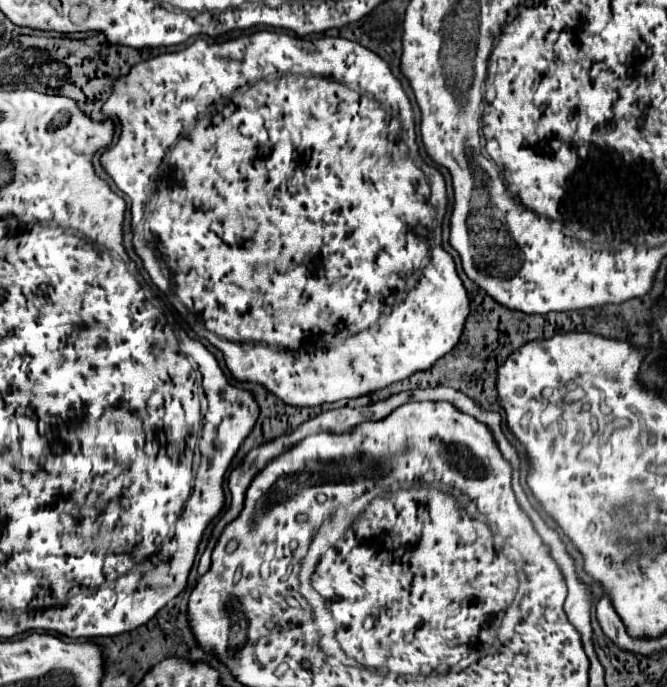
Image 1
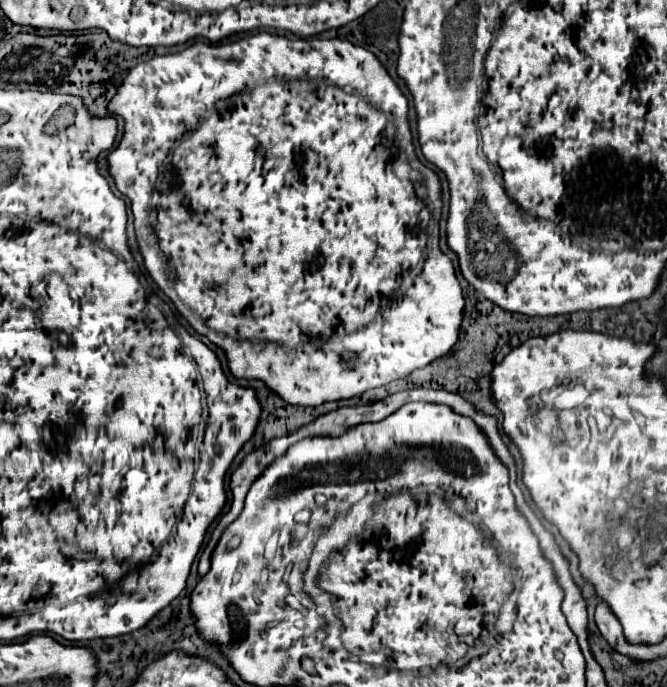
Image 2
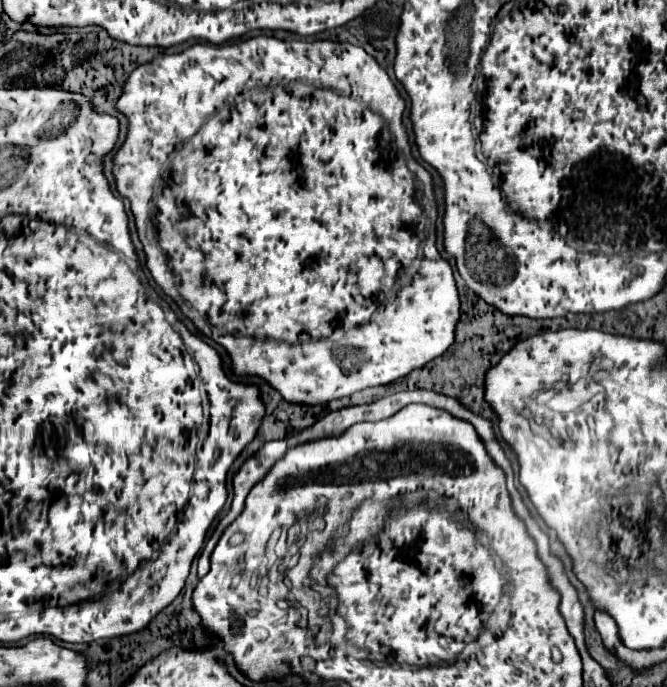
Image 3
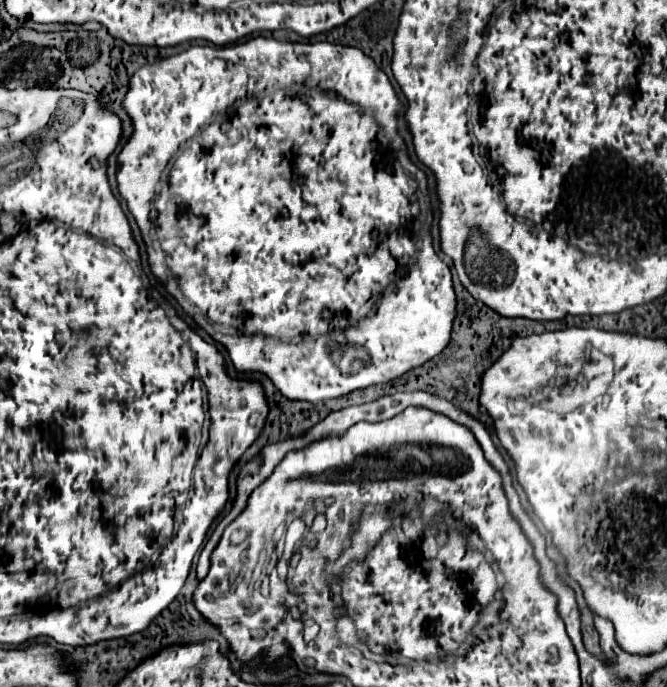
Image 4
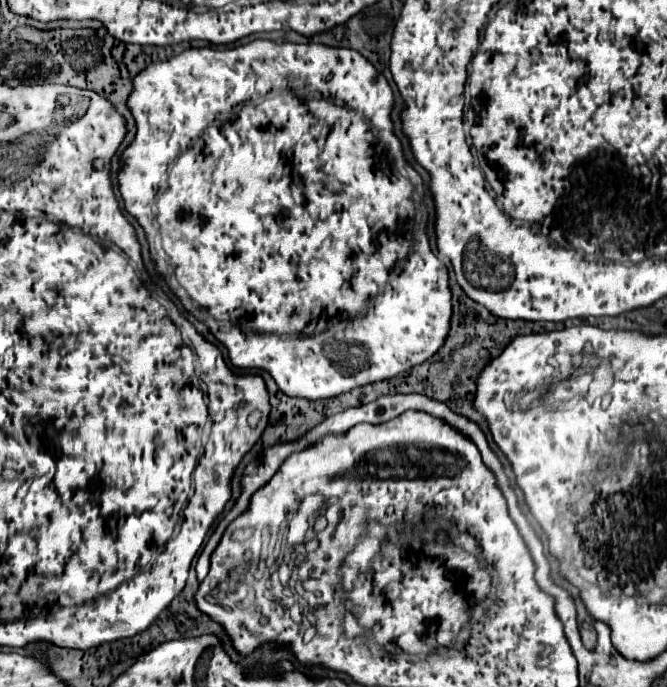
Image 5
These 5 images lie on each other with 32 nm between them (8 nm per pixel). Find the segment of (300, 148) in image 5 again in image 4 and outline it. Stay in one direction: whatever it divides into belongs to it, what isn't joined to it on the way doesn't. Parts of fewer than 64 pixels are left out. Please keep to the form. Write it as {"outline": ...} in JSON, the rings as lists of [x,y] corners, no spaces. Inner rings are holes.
{"outline":[[[258,36],[258,38],[252,38],[252,40],[248,40],[248,42],[242,42],[242,44],[229,44],[229,45],[224,45],[224,46],[215,46],[215,45],[212,45],[212,47],[211,47],[211,46],[210,46],[210,45],[206,45],[206,46],[199,46],[199,45],[194,45],[194,46],[191,46],[191,47],[190,47],[190,48],[188,48],[188,50],[184,50],[184,52],[180,52],[180,54],[176,54],[176,56],[168,56],[168,58],[160,58],[160,60],[156,60],[156,62],[154,62],[154,64],[146,64],[146,66],[142,66],[142,68],[140,68],[140,70],[136,70],[136,72],[134,72],[134,74],[132,74],[132,76],[130,76],[130,86],[128,86],[128,92],[126,92],[126,96],[124,96],[124,100],[122,100],[122,108],[124,108],[124,110],[126,110],[126,112],[128,112],[128,116],[130,116],[130,118],[132,118],[132,126],[134,126],[134,132],[132,132],[132,136],[130,136],[130,138],[128,138],[128,142],[126,142],[126,144],[124,144],[124,148],[122,148],[122,150],[120,150],[120,154],[118,154],[118,172],[116,172],[116,180],[118,180],[118,192],[120,192],[120,196],[122,196],[122,198],[124,198],[124,200],[126,200],[126,202],[128,202],[128,208],[130,208],[130,212],[132,212],[132,216],[134,216],[134,218],[136,218],[136,224],[138,224],[138,226],[140,226],[140,232],[142,232],[142,240],[144,240],[144,244],[146,244],[146,248],[148,248],[148,262],[150,262],[150,270],[152,270],[152,274],[154,274],[154,276],[160,276],[160,272],[158,272],[158,270],[160,270],[160,268],[162,268],[162,266],[166,266],[166,270],[168,270],[168,274],[174,274],[174,278],[176,278],[176,282],[178,282],[178,286],[180,286],[180,292],[182,292],[182,294],[184,294],[184,298],[186,298],[186,300],[188,300],[188,302],[190,302],[190,304],[192,304],[192,306],[196,306],[196,308],[198,308],[198,312],[200,312],[200,316],[204,316],[204,320],[196,320],[196,322],[198,322],[198,324],[200,324],[200,326],[202,326],[202,328],[204,328],[204,330],[206,330],[206,332],[208,332],[208,334],[210,334],[210,336],[212,336],[212,338],[214,338],[214,340],[216,340],[216,342],[220,342],[220,344],[222,344],[222,346],[226,346],[226,350],[228,350],[228,354],[230,354],[230,360],[232,360],[232,364],[234,364],[234,368],[236,368],[236,370],[238,370],[238,372],[260,372],[260,374],[264,374],[264,376],[268,376],[268,378],[270,378],[270,380],[272,380],[272,382],[274,382],[274,386],[276,386],[276,388],[278,388],[278,390],[280,390],[280,392],[282,392],[282,394],[284,394],[284,396],[286,396],[286,398],[288,398],[288,400],[306,400],[306,402],[322,402],[322,400],[330,400],[330,398],[340,398],[340,396],[346,396],[346,394],[350,394],[350,392],[354,392],[354,390],[360,390],[360,388],[368,388],[368,386],[374,386],[374,384],[384,384],[384,382],[390,382],[390,380],[396,380],[396,378],[400,378],[400,376],[402,376],[402,374],[406,374],[406,372],[410,372],[410,370],[414,370],[414,368],[418,368],[418,366],[422,366],[422,364],[424,364],[424,362],[428,362],[428,360],[432,360],[432,358],[434,358],[434,356],[438,356],[438,354],[440,354],[440,352],[442,352],[442,350],[444,350],[444,348],[446,348],[446,344],[448,344],[448,340],[450,340],[450,332],[452,332],[452,320],[454,320],[454,318],[456,318],[456,294],[454,294],[454,284],[452,284],[452,274],[450,274],[450,268],[448,268],[448,264],[446,264],[446,262],[442,262],[442,260],[440,260],[440,258],[438,258],[438,256],[436,256],[436,252],[435,252],[435,250],[434,250],[434,248],[433,248],[433,246],[432,246],[432,237],[431,237],[431,235],[430,235],[430,231],[429,231],[429,228],[428,228],[428,224],[427,224],[427,222],[425,222],[425,226],[424,226],[424,227],[423,227],[423,228],[422,228],[422,224],[423,224],[423,223],[422,223],[422,217],[424,217],[424,219],[425,219],[425,220],[426,220],[426,221],[429,221],[429,226],[430,226],[430,223],[431,223],[431,222],[432,222],[432,220],[433,220],[433,213],[432,213],[432,210],[431,210],[431,208],[430,208],[430,201],[429,201],[429,200],[430,200],[430,194],[429,194],[429,191],[428,191],[428,188],[429,188],[429,187],[428,187],[428,182],[427,182],[427,178],[426,178],[426,175],[425,175],[425,174],[424,174],[424,172],[422,172],[422,171],[421,171],[421,170],[420,170],[420,169],[419,169],[419,168],[418,168],[418,167],[417,167],[417,166],[416,166],[416,165],[415,165],[415,164],[414,164],[414,163],[413,163],[413,162],[412,162],[412,161],[411,161],[411,160],[410,160],[410,159],[409,159],[409,157],[408,157],[408,153],[407,153],[407,152],[408,152],[408,150],[406,150],[406,144],[404,144],[404,138],[402,138],[402,136],[400,136],[400,134],[398,134],[398,110],[400,110],[400,100],[398,100],[398,96],[396,96],[396,90],[394,90],[394,86],[392,86],[392,84],[390,84],[390,80],[388,80],[388,76],[386,76],[386,74],[384,74],[384,70],[380,70],[380,68],[378,68],[378,66],[376,66],[376,62],[374,62],[374,60],[372,60],[372,58],[370,58],[370,56],[366,56],[366,54],[364,54],[364,52],[362,52],[362,50],[360,50],[360,48],[354,48],[354,46],[342,46],[342,44],[330,44],[330,42],[314,42],[314,44],[304,44],[304,42],[278,42],[278,40],[274,40],[274,38],[264,38],[264,36]],[[280,78],[294,78],[294,80],[290,80],[290,82],[292,82],[292,86],[288,86],[288,88],[278,88],[278,86],[276,86],[276,84],[278,84],[278,80],[280,80]],[[346,96],[368,96],[368,98],[362,98],[362,102],[348,102],[348,100],[346,100]],[[412,256],[414,256],[414,260],[416,260],[416,262],[414,262],[414,266],[412,266],[412,268],[410,268],[410,270],[408,270],[408,274],[406,274],[406,276],[404,276],[404,278],[400,278],[400,276],[398,276],[398,280],[396,280],[396,274],[398,274],[398,272],[400,272],[400,270],[402,270],[402,272],[404,272],[404,270],[406,270],[406,266],[404,266],[404,264],[408,264],[408,262],[410,262],[410,260],[412,260]],[[218,326],[230,326],[230,328],[232,328],[232,330],[236,330],[236,332],[234,332],[234,334],[220,334],[220,332],[218,332],[218,330],[216,330],[216,328],[218,328]],[[346,350],[350,350],[350,368],[348,368],[348,366],[346,366],[346,364],[344,364],[344,360],[342,360],[342,358],[344,358],[344,354],[346,354]]]}

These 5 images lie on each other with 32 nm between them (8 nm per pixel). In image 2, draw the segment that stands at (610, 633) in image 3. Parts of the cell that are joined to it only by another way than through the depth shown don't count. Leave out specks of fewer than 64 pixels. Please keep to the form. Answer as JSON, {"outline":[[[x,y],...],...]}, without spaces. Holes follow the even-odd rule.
{"outline":[[[598,604],[596,624],[598,624],[602,636],[616,648],[616,640],[620,640],[620,636],[624,636],[624,632],[622,632],[620,622],[616,620],[616,616],[608,610],[608,604]]]}

